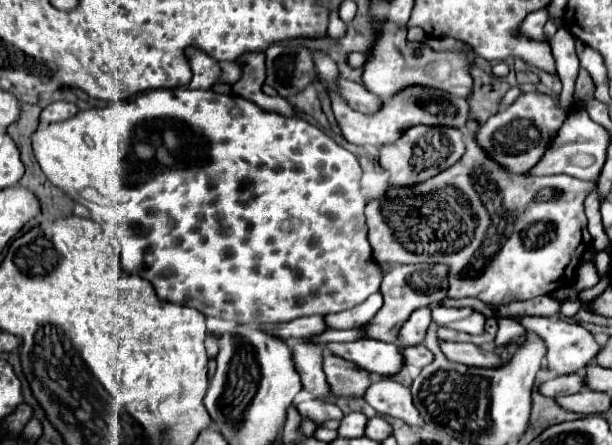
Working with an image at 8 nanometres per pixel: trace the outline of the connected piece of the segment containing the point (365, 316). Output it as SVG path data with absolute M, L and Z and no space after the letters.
M375 292L373 296L369 296L363 304L355 306L355 308L349 308L349 310L343 310L343 312L337 312L337 314L329 314L325 316L325 322L327 326L335 328L335 330L347 330L347 328L355 328L355 326L361 326L365 322L369 322L377 310L383 306L383 298L381 298L381 292Z

